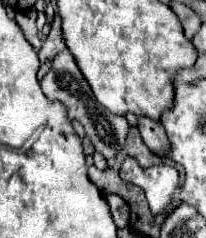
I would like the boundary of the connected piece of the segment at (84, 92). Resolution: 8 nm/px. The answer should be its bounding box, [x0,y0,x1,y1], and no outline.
[42,50,130,160]

